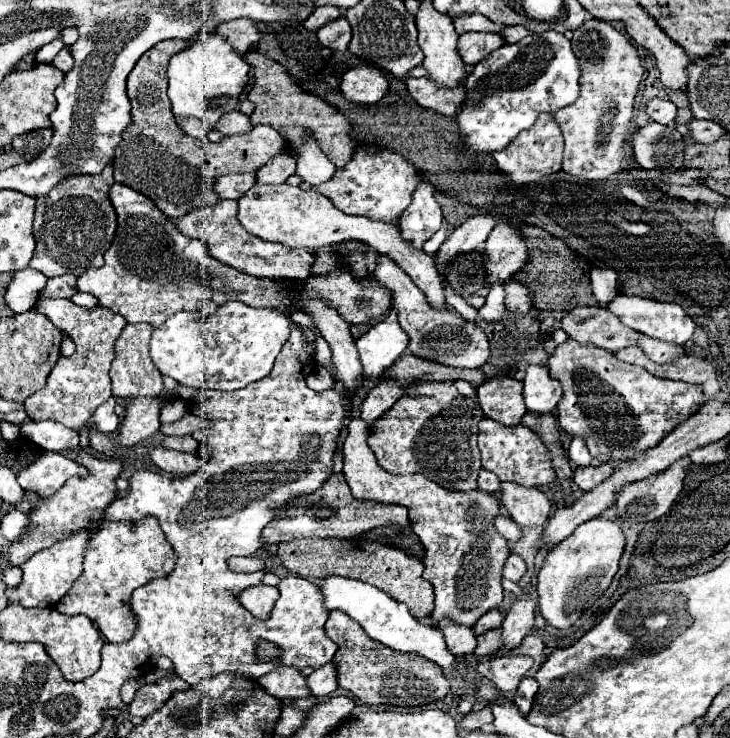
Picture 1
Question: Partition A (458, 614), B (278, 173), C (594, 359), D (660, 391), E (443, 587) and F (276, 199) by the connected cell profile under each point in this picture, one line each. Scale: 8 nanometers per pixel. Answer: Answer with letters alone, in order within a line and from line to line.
A E
B
C D
F

